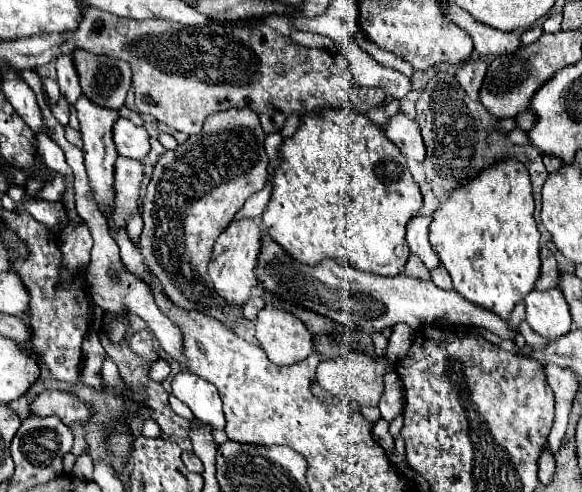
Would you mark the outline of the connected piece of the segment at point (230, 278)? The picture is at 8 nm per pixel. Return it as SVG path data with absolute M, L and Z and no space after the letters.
M241 218L229 222L225 232L217 238L215 250L213 250L213 262L209 264L209 276L213 278L217 294L221 294L229 304L243 306L253 290L257 288L257 258L261 254L261 226L253 222L253 218Z

